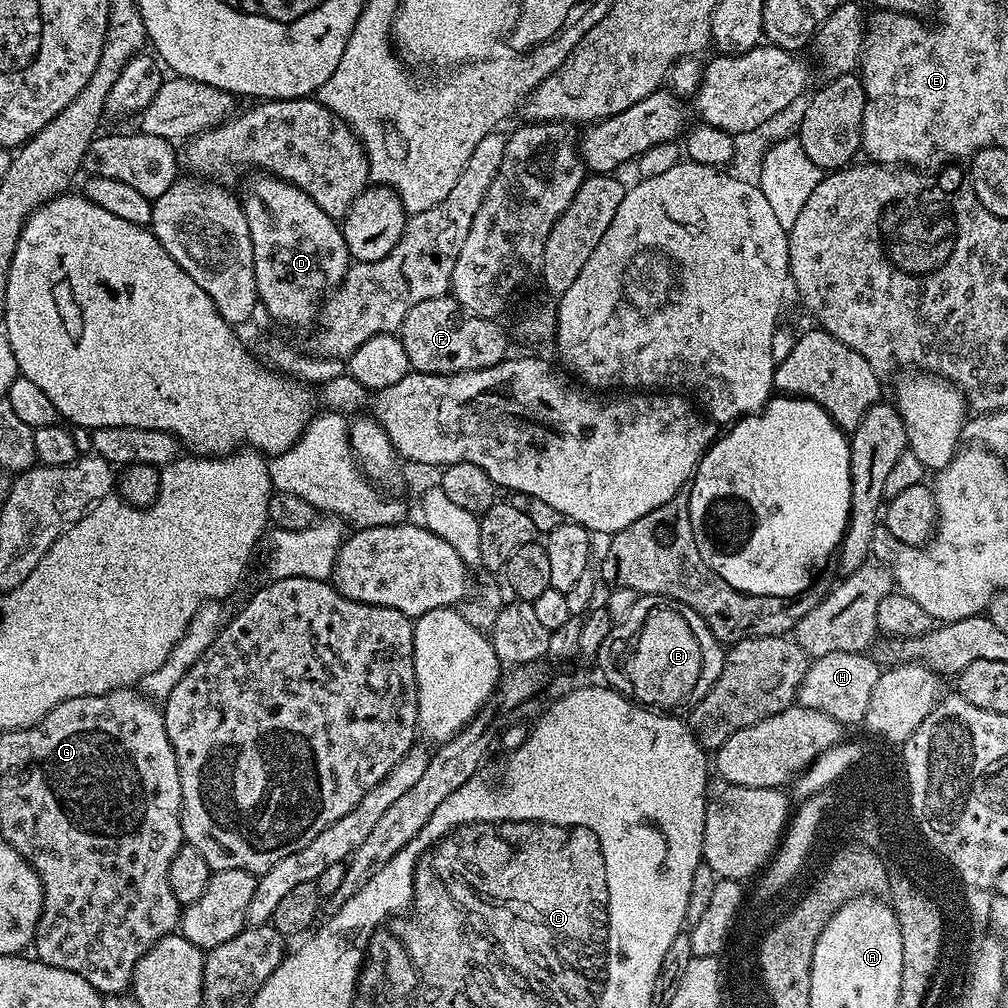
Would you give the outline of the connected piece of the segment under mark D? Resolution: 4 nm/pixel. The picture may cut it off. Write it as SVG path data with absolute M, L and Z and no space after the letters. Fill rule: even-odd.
M257 171L244 184L242 203L254 246L256 295L280 324L308 328L317 323L329 292L340 287L350 267L344 229L298 186Z

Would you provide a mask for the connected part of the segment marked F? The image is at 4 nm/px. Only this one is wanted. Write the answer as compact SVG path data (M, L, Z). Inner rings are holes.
M450 294L418 302L406 314L398 337L399 347L414 372L449 376L455 372L482 370L494 366L509 355L508 336L496 320L470 314Z

